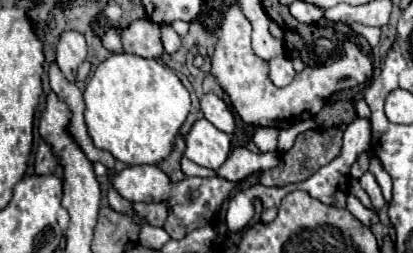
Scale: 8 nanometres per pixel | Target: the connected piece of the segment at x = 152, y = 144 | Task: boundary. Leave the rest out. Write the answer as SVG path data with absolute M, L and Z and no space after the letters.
M125 52L111 54L111 58L99 64L95 74L89 78L83 100L85 100L85 122L89 128L89 136L93 138L93 144L101 150L111 152L115 160L127 166L159 164L161 160L165 160L165 156L171 154L173 140L181 130L183 122L187 120L191 108L189 92L171 68L161 66L157 60L149 60Z

